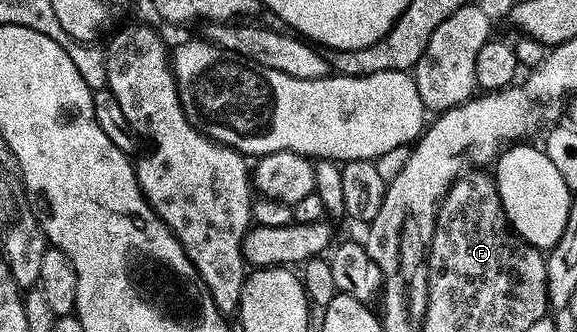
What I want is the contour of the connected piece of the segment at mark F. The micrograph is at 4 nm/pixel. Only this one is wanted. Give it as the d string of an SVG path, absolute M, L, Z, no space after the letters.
M466 172L458 178L456 182L447 191L446 197L442 199L442 203L438 208L438 223L436 224L436 232L434 239L430 245L430 257L428 260L436 260L442 256L442 252L450 252L452 264L454 268L454 276L452 278L484 278L488 280L500 280L500 274L504 272L504 268L508 268L508 264L512 266L510 260L516 260L522 254L534 254L530 252L530 246L523 244L516 236L506 236L511 230L510 226L504 226L506 213L502 207L500 200L500 192L498 191L498 183L493 177L490 178L486 172Z

